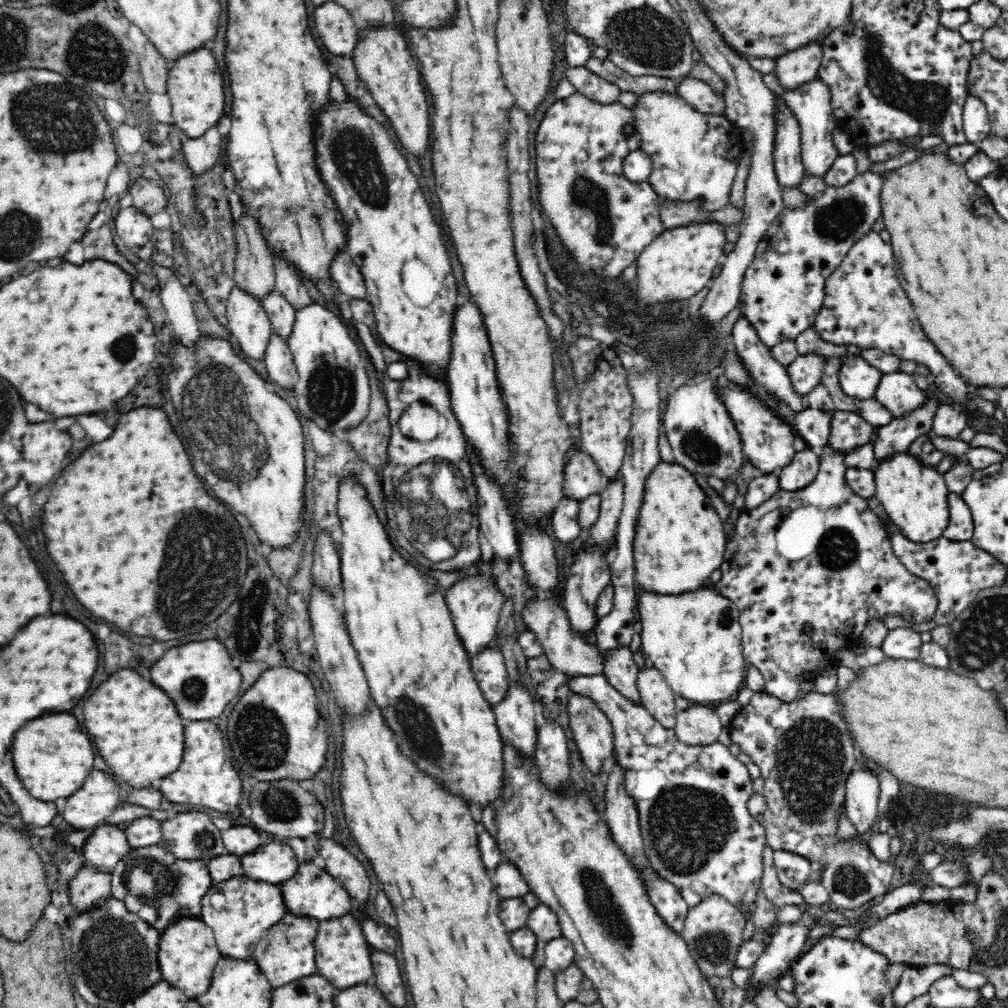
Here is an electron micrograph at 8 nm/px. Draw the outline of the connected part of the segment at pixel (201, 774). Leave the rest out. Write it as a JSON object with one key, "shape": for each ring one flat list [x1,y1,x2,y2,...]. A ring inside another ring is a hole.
{"shape":[[188,722,184,726,186,736,186,752,180,768,162,780,160,790,170,802,180,804,196,804,196,806,208,806,212,810,230,812,240,804,242,784,238,778,238,772,232,768,230,758,224,750,222,732,212,722]]}

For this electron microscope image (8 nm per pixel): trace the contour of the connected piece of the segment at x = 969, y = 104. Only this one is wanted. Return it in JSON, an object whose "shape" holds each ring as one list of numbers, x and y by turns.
{"shape":[[969,94,964,102,963,131,966,141,977,145,991,134,991,124,985,104]]}

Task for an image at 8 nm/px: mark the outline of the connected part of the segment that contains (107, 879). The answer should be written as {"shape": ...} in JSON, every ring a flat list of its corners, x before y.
{"shape":[[86,865,70,879,68,892,71,905,78,912,101,907,113,900,111,873]]}

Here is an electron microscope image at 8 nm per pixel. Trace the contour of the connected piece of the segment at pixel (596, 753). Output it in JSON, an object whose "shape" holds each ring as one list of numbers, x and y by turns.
{"shape":[[571,692,567,711,569,725,580,751,580,757,592,773,599,773,603,760,614,756,613,728,603,710,594,699]]}

